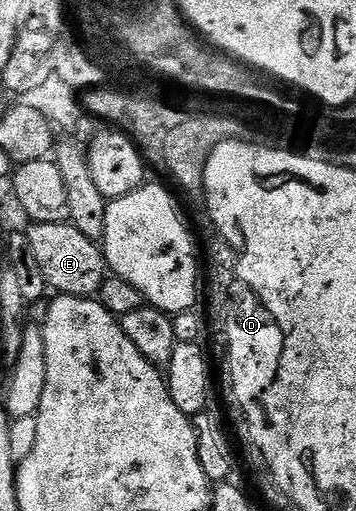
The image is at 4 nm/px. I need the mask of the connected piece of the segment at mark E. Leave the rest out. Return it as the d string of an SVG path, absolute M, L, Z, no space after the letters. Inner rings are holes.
M35 223L30 228L25 233L28 249L33 253L48 286L56 294L65 297L94 298L105 276L102 248L81 235L81 231L77 231L77 227L70 223Z

